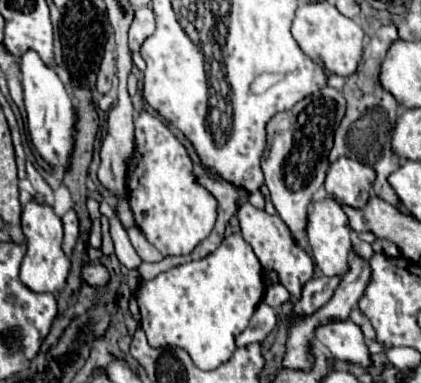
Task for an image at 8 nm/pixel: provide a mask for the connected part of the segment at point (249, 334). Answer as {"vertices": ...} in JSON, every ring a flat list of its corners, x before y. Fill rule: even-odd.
{"vertices":[[259,304,251,322,247,324,247,328,237,336,237,346,247,346,247,344,253,344,253,342,263,342,269,332,275,328,277,324,277,316,275,316,275,310,267,304]]}

